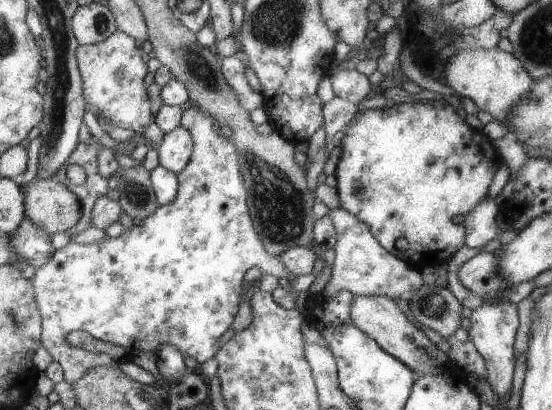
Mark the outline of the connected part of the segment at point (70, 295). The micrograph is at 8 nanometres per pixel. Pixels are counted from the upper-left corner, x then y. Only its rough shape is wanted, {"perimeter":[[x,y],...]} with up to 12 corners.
{"perimeter":[[200,107],[177,195],[30,279],[73,385],[112,355],[224,344],[242,281],[292,273],[253,227],[234,141]]}

